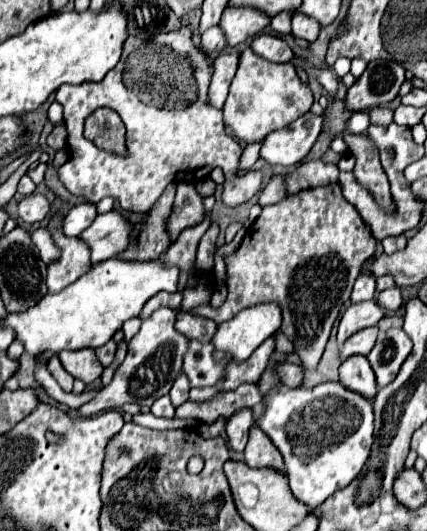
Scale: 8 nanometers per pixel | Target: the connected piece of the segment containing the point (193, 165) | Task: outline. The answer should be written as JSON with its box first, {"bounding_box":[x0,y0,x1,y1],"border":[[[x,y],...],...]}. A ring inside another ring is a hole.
{"bounding_box":[55,27,263,213],"border":[[[181,27],[173,33],[159,33],[151,39],[127,37],[121,61],[115,69],[111,69],[103,81],[99,83],[83,83],[83,85],[61,85],[55,101],[63,105],[63,121],[67,127],[67,151],[69,159],[63,167],[59,167],[59,181],[71,195],[85,197],[91,203],[101,201],[103,197],[111,197],[119,201],[123,211],[129,213],[145,213],[153,203],[161,197],[161,191],[169,183],[197,183],[215,167],[221,167],[225,173],[223,183],[223,203],[227,207],[237,207],[255,197],[263,183],[263,173],[251,171],[241,175],[239,159],[241,145],[237,139],[225,133],[223,113],[209,105],[209,83],[213,75],[213,59],[205,55],[199,47],[193,45],[193,31],[189,27]],[[109,107],[119,113],[125,123],[125,145],[127,153],[118,156],[97,148],[91,141],[83,141],[83,119],[89,117],[95,109]]]}

